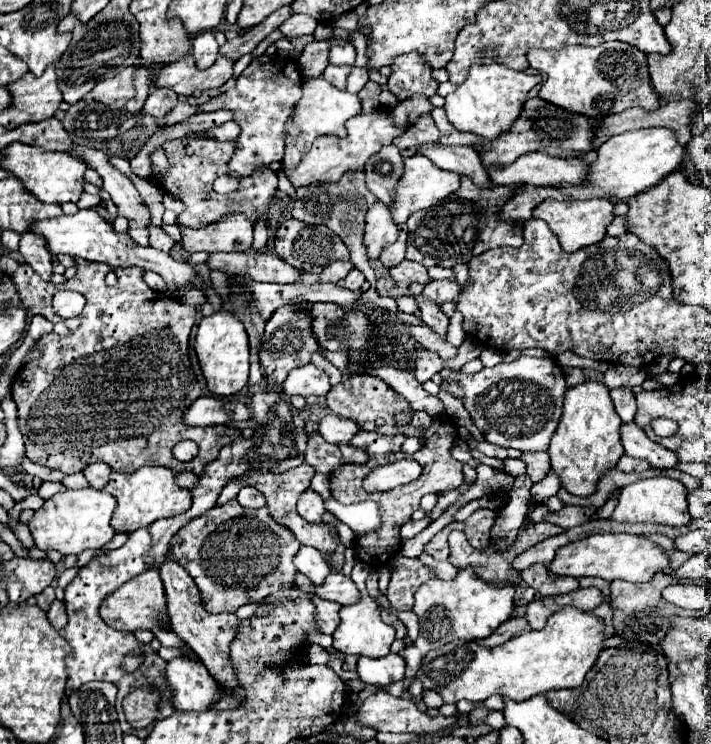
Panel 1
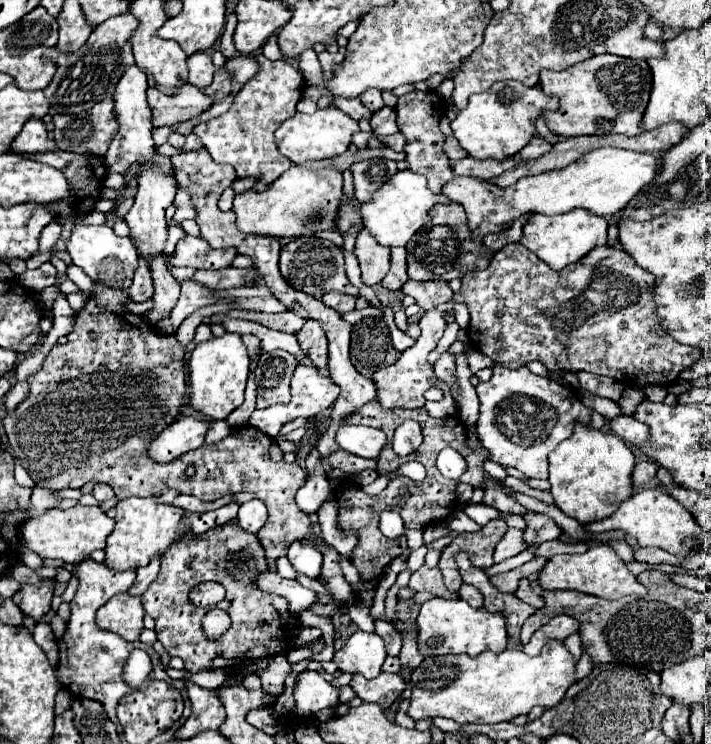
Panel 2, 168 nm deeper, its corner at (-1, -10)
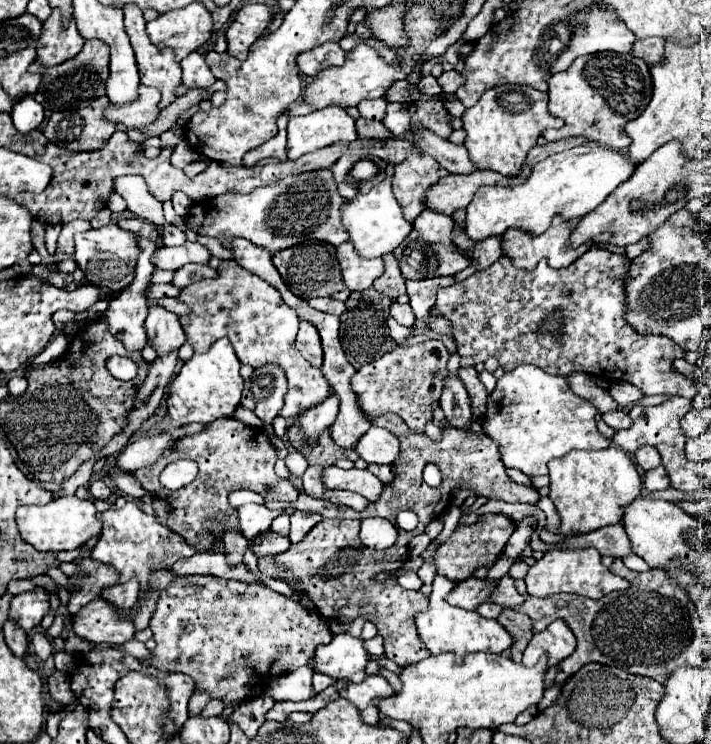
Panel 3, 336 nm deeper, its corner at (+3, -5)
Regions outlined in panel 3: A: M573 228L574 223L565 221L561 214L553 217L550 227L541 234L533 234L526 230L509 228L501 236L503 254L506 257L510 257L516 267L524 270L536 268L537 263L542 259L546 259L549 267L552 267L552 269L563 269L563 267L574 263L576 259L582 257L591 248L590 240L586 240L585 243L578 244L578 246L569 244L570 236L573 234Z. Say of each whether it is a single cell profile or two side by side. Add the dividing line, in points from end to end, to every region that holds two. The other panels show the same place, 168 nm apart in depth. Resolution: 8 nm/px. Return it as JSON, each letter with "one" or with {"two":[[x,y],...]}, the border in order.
{"A":"one"}

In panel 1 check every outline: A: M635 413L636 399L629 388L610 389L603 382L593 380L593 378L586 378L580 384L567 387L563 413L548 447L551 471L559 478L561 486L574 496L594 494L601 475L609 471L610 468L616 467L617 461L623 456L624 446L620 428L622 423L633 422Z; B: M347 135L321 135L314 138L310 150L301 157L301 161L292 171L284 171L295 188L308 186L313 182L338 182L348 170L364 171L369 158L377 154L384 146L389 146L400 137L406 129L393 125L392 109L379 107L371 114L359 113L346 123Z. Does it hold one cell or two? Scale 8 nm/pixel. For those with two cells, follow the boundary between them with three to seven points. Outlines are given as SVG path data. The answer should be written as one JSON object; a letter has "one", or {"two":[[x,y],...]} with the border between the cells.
{"A":{"two":[[611,389],[609,393],[610,400],[614,411],[622,422]]},"B":"one"}

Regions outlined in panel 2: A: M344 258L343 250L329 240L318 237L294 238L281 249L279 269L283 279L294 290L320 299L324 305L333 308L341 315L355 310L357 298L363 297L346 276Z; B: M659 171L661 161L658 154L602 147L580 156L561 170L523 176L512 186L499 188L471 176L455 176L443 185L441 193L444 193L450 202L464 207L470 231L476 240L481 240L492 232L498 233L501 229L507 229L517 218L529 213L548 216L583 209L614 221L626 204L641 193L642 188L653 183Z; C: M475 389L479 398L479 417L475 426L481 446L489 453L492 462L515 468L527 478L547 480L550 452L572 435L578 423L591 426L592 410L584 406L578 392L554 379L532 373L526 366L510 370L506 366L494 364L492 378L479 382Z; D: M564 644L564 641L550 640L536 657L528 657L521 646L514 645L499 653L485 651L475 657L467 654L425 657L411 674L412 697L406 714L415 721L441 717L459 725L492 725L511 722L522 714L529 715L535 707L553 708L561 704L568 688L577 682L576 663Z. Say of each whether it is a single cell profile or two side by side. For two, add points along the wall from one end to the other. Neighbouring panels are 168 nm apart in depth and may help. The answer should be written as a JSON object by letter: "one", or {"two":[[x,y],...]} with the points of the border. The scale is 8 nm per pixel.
{"A":{"two":[[318,298],[323,293],[337,291],[349,294],[356,299]]},"B":"one","C":"one","D":"one"}

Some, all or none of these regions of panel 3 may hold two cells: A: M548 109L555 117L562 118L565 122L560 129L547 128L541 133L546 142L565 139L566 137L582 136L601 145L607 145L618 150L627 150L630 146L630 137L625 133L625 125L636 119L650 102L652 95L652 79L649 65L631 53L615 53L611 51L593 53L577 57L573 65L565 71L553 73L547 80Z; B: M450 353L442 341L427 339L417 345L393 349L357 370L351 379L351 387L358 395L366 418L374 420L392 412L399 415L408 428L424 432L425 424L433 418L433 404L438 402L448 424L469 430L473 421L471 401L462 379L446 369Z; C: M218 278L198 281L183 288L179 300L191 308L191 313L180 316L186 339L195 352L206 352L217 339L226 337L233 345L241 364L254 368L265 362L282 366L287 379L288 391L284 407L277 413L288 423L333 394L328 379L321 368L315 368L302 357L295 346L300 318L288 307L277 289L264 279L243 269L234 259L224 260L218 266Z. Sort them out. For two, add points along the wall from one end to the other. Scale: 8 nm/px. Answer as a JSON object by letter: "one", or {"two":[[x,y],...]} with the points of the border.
{"A":"one","B":{"two":[[448,372],[442,382],[442,390],[438,401]]},"C":"one"}

